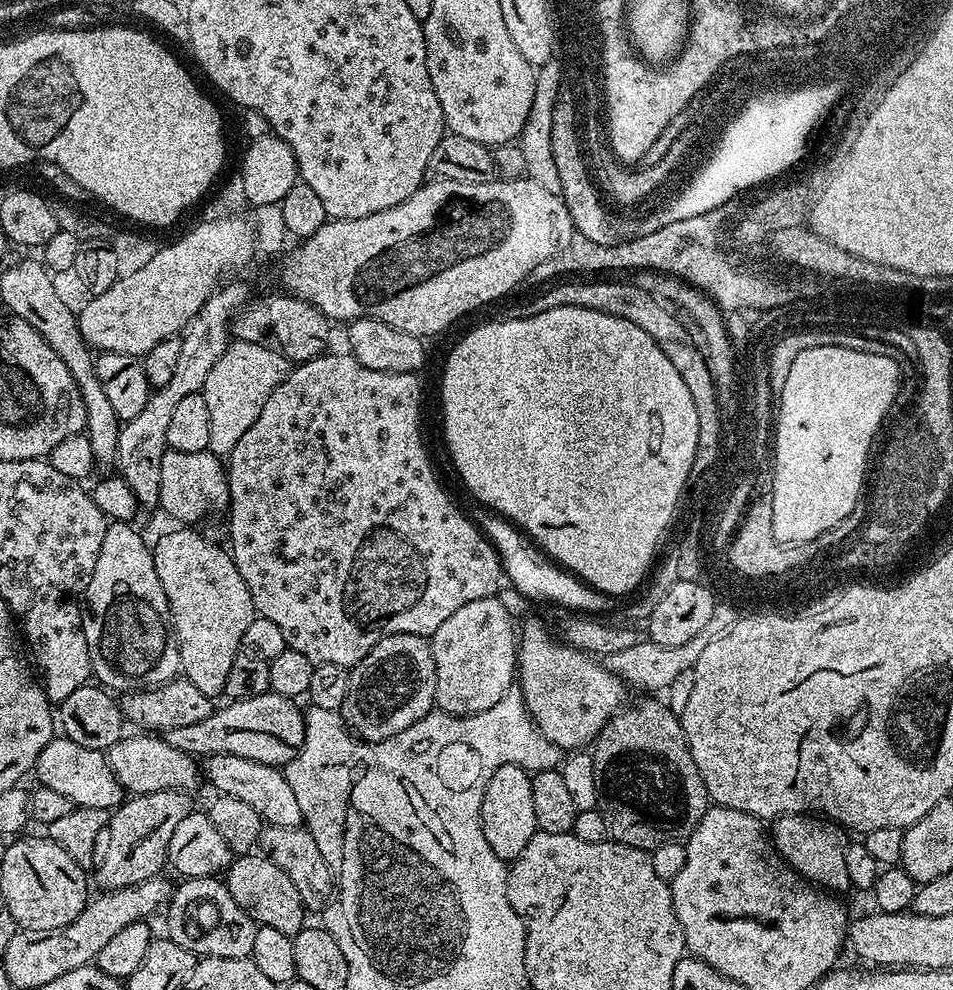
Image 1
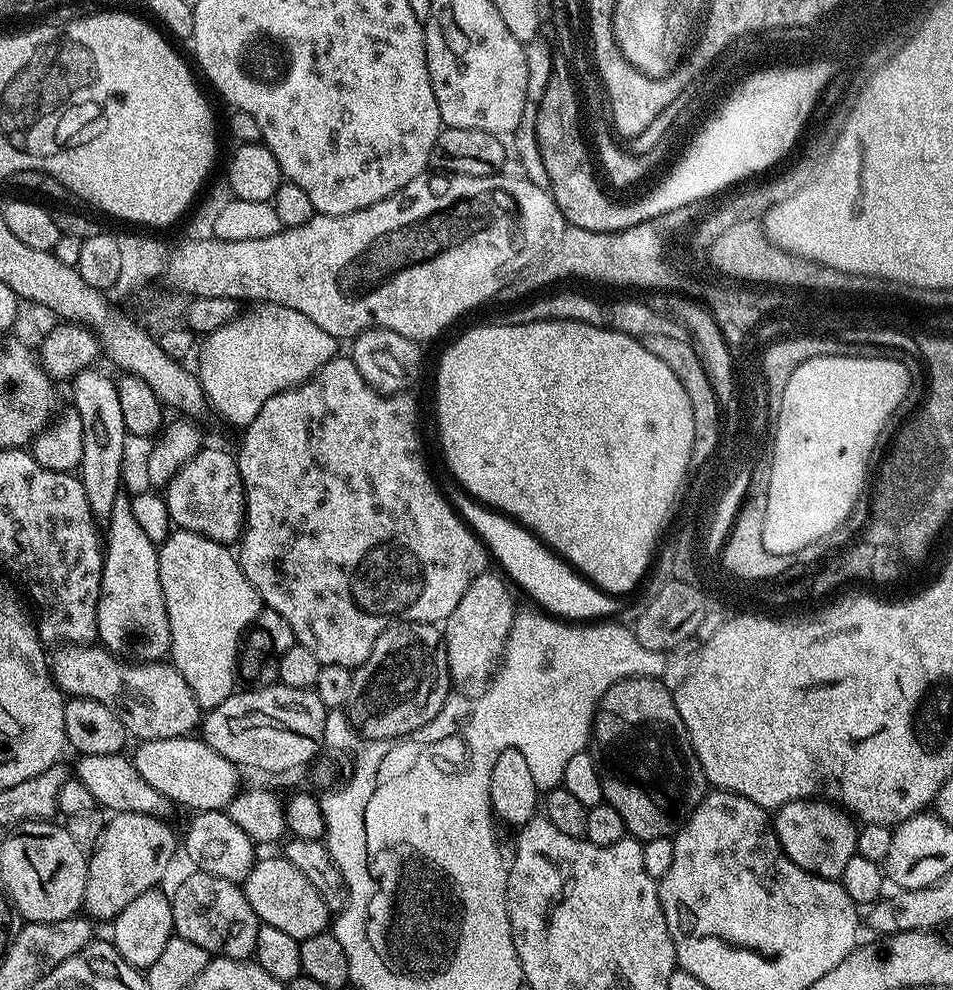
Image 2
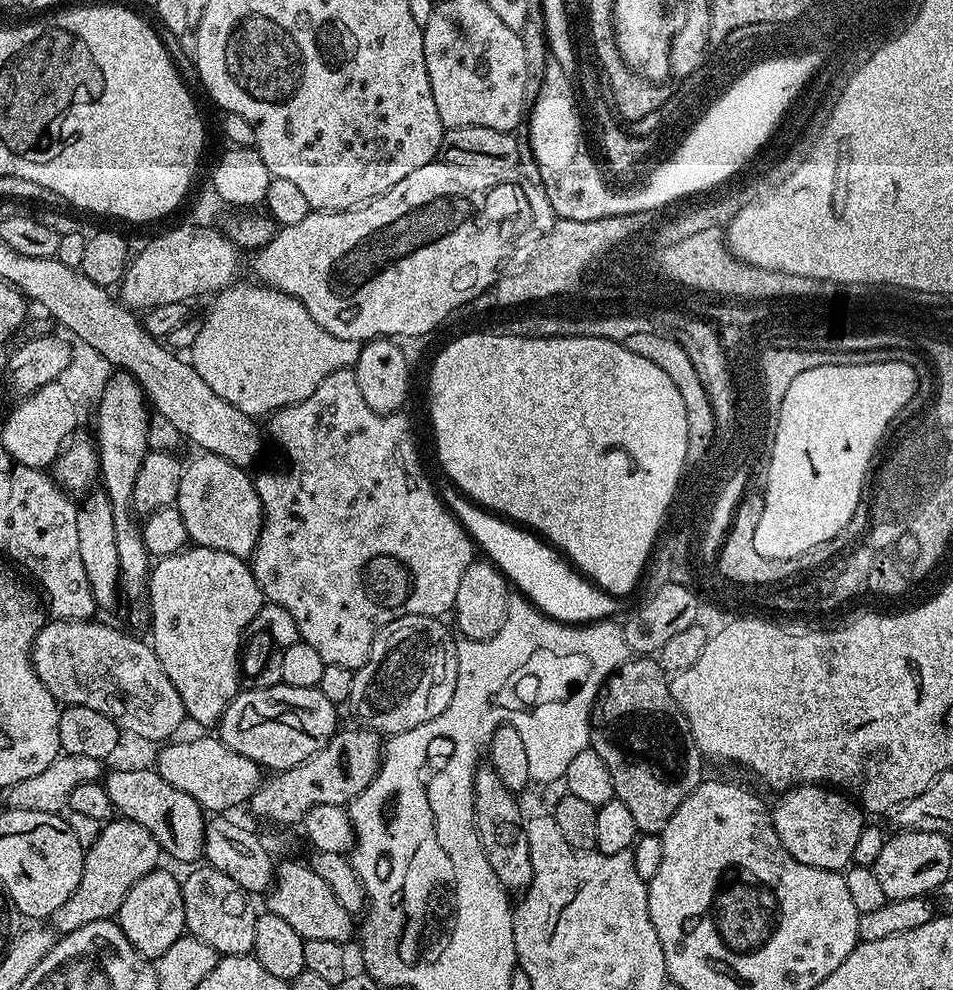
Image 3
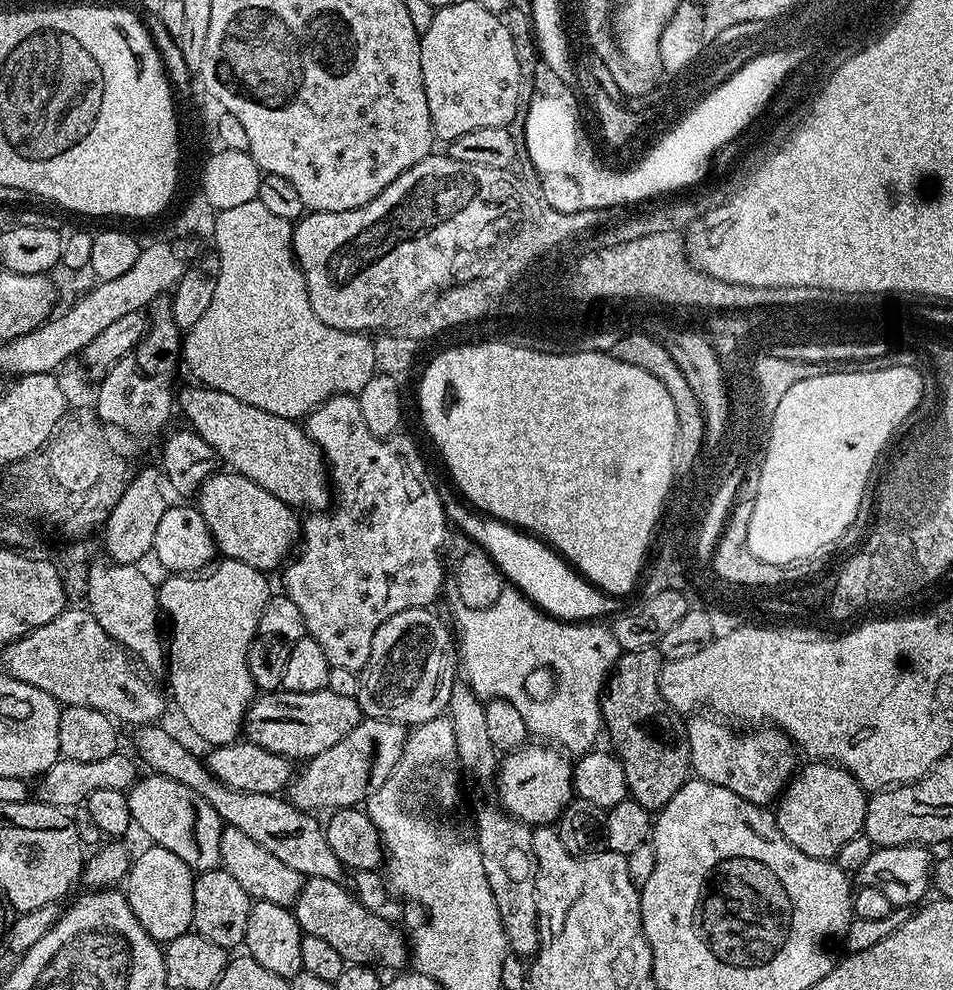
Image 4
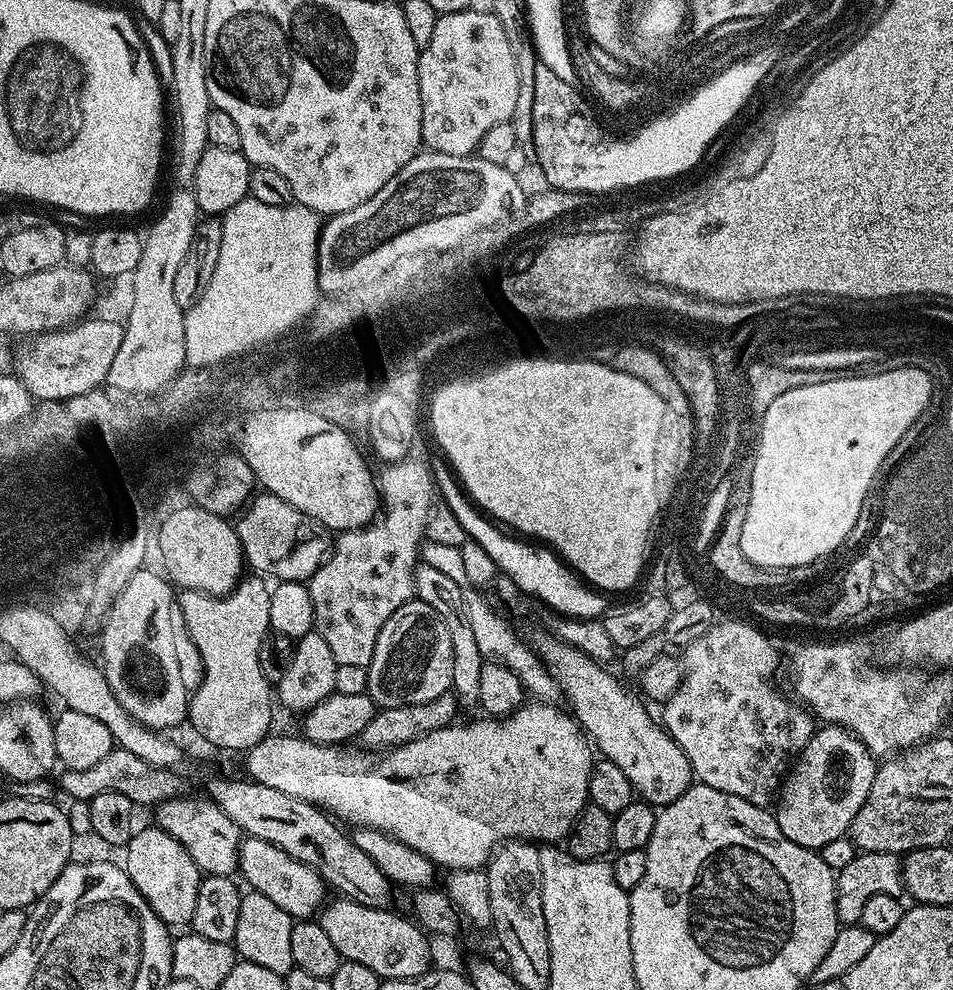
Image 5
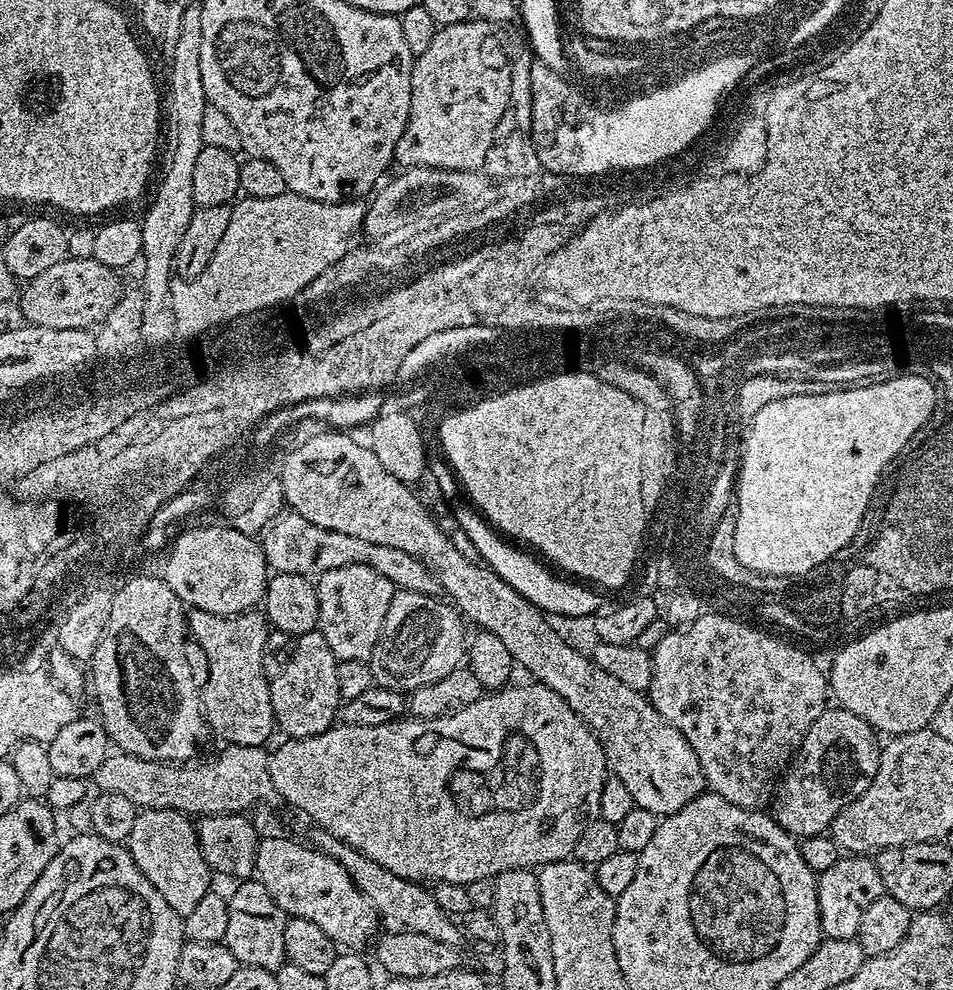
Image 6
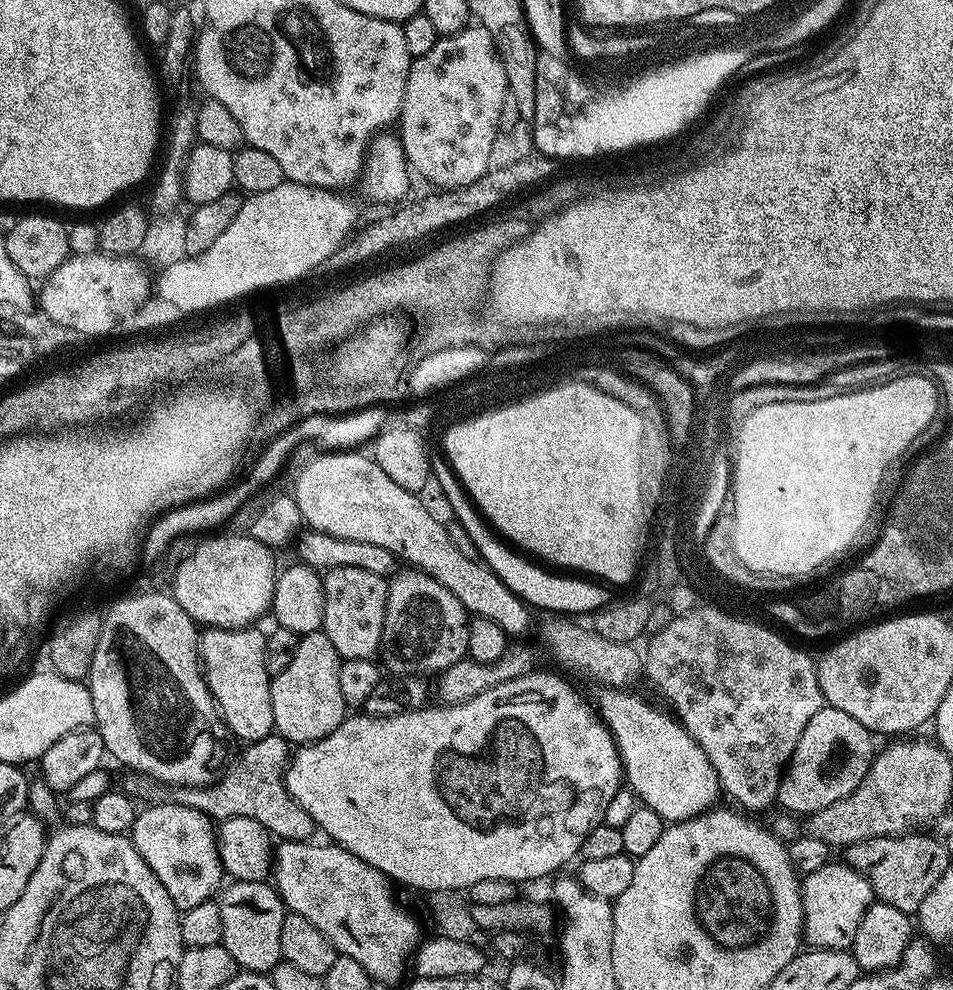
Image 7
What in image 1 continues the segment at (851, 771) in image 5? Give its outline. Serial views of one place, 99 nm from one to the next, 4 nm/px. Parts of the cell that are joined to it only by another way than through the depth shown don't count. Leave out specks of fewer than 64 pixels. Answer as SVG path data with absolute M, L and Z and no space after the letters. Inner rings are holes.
M812 814L778 816L770 824L770 839L780 857L799 876L832 894L840 894L836 892L849 891L850 888L844 857L846 839L843 835L845 833L835 823L825 822Z

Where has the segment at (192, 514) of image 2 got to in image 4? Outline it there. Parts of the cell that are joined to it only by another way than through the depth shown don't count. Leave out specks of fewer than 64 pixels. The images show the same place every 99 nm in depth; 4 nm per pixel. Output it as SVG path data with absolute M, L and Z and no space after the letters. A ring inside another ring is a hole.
M231 470L220 471L205 475L198 493L200 513L216 542L219 555L246 562L246 566L254 566L265 574L271 573L271 568L279 569L297 547L302 531L301 517L296 517L299 515L292 505L270 494L270 490L262 490L262 486L250 478Z

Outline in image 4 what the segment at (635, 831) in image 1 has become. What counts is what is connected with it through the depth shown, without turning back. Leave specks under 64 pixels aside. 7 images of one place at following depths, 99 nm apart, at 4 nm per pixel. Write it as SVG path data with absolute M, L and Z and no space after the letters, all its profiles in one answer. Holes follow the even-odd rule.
M659 647L621 651L612 671L606 677L606 687L603 689L600 701L603 727L606 732L608 728L614 755L622 762L622 770L626 770L628 795L649 810L664 808L666 802L670 802L670 798L674 798L674 794L678 794L680 787L690 779L692 772L690 742L685 721L681 713L675 712L666 702L666 698L662 698L662 690L658 686L664 662Z

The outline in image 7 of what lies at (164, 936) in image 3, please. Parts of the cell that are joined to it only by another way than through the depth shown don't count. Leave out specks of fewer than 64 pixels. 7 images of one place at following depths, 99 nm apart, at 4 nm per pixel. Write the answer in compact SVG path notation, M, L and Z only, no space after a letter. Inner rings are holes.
M173 802L173 804L156 804L153 808L141 807L132 827L130 833L132 844L140 851L150 870L154 870L162 886L166 886L166 894L170 894L172 901L181 910L193 908L213 899L221 887L220 879L225 879L224 865L220 860L218 832L214 824L212 828L212 824L213 821L206 814L185 804Z

